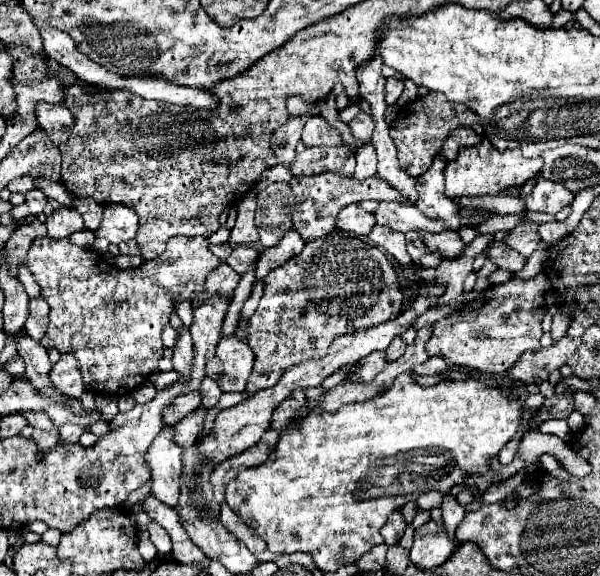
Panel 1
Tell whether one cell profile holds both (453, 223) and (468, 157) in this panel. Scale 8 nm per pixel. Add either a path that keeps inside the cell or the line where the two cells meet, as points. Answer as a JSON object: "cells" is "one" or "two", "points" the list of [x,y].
{"cells":"two","points":[[447,162],[443,174],[443,176],[445,177],[444,193],[446,194],[446,197],[453,198]]}

